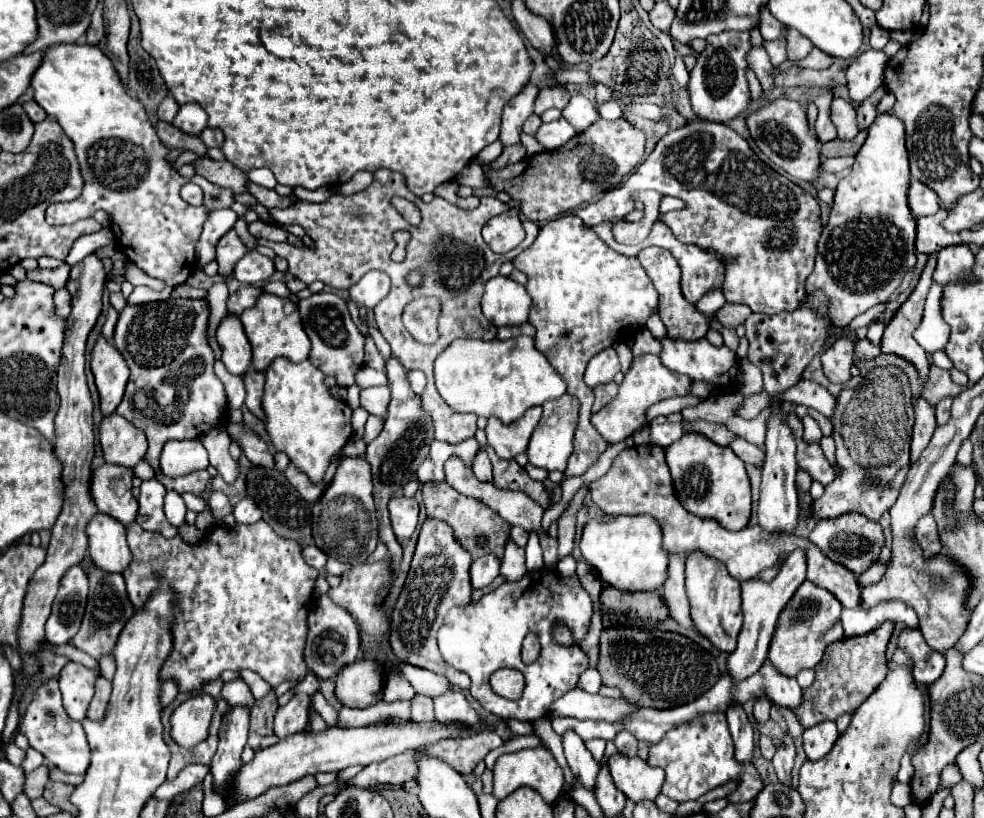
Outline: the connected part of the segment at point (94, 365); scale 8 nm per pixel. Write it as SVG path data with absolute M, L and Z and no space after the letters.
M103 334L97 338L91 350L91 370L101 396L101 412L107 416L115 412L123 398L129 380L129 368L119 350Z

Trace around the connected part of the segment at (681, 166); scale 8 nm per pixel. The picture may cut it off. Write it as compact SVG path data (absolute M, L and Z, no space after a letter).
M703 120L687 122L669 130L655 146L655 150L643 160L643 164L629 176L629 180L607 192L601 200L581 208L577 216L587 226L597 226L599 222L611 218L623 218L633 210L633 192L651 188L659 194L675 196L685 202L685 208L661 214L663 221L677 240L685 244L695 244L703 250L713 250L727 262L723 294L727 302L745 304L751 312L777 314L793 312L805 302L805 280L813 272L813 262L817 254L817 238L821 232L819 220L819 202L809 192L799 188L795 182L783 178L771 170L747 144L743 136L723 124L707 124Z

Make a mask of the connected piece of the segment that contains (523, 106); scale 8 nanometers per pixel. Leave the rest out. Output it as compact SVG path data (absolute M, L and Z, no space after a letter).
M527 84L519 96L515 96L503 110L503 124L501 124L501 136L499 142L503 146L521 144L521 132L523 122L533 114L533 102L537 96L537 88L533 84Z

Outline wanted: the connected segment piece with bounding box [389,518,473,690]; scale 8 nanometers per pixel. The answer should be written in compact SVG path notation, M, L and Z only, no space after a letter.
M427 518L421 526L417 550L405 580L405 586L399 594L399 600L393 608L391 618L391 650L393 654L411 666L419 666L431 672L437 672L445 676L453 686L467 690L471 680L465 672L459 672L451 668L437 650L437 630L445 618L445 614L457 606L457 604L469 604L471 602L471 576L469 568L473 564L471 554L461 546L459 540L455 540L451 526L437 518Z

